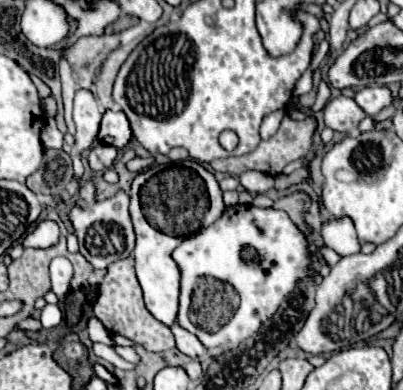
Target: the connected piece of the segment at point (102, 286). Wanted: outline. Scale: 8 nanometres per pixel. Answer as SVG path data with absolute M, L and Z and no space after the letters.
M134 257L118 259L106 267L106 275L98 283L98 295L94 301L94 315L104 323L112 333L120 333L130 341L142 345L146 351L166 351L174 347L172 331L152 317L142 299L142 289L134 273Z

